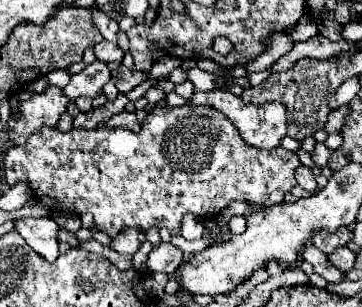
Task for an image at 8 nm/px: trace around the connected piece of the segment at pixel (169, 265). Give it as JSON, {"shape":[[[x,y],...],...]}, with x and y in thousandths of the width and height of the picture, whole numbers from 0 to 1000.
{"shape":[[[445,788],[439,801],[428,801],[412,827],[406,866],[423,886],[456,886],[456,893],[478,893],[494,860],[506,853],[506,821],[494,808],[483,808],[478,795]]]}

